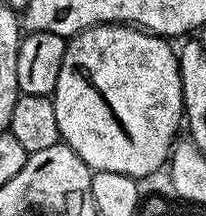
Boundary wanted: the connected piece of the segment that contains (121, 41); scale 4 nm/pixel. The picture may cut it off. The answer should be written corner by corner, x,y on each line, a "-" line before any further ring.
100,23
67,40
66,57
58,72
58,85
50,98
64,146
74,149
93,172
120,173
137,181
163,168
177,142
176,130
184,119
180,60
162,35
123,23

